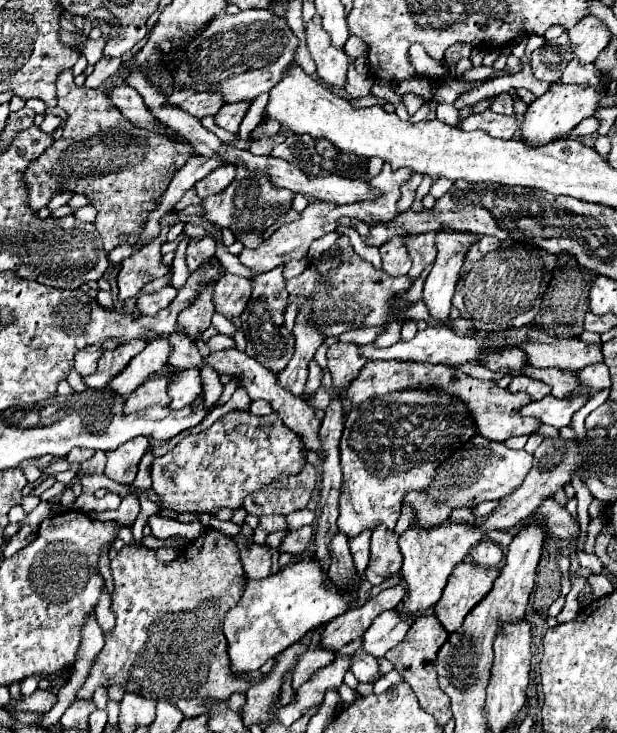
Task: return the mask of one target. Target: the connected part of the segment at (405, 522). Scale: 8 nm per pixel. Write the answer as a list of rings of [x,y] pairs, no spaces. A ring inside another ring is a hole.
[[[404,504],[404,506],[402,506],[402,516],[400,516],[398,524],[396,524],[396,532],[404,532],[404,528],[408,528],[414,520],[416,520],[414,508],[412,508],[410,504]]]

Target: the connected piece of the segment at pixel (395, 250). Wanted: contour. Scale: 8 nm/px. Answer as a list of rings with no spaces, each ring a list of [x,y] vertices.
[[[392,238],[384,246],[380,246],[380,254],[382,254],[382,270],[388,272],[390,276],[404,276],[412,266],[408,250],[400,238]]]

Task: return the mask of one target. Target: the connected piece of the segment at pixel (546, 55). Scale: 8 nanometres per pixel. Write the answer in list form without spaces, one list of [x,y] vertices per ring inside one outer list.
[[[564,32],[560,38],[548,42],[548,46],[542,46],[532,52],[534,76],[548,84],[560,82],[562,70],[572,58],[574,58],[574,52],[570,50],[570,40],[568,40],[568,34]]]

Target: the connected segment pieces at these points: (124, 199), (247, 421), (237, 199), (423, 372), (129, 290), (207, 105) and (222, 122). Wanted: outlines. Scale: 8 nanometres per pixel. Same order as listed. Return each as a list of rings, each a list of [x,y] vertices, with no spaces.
[[[72,70],[62,72],[56,86],[58,106],[68,112],[68,122],[64,136],[56,140],[40,160],[32,162],[24,174],[24,182],[30,188],[28,202],[30,208],[38,212],[48,206],[60,186],[64,186],[66,192],[84,194],[98,210],[94,226],[104,240],[106,254],[110,254],[122,242],[134,244],[140,238],[148,214],[158,208],[172,176],[198,152],[188,142],[134,126],[118,108],[112,108],[100,88],[78,88]]]
[[[228,412],[226,416],[216,420],[208,430],[182,438],[168,454],[152,462],[152,490],[162,498],[162,510],[202,510],[214,514],[218,508],[240,508],[248,494],[266,488],[282,474],[294,476],[302,470],[308,452],[304,450],[304,446],[300,446],[300,438],[288,432],[288,426],[284,426],[278,412],[272,412],[270,416],[254,416],[252,412]]]
[[[240,166],[236,180],[226,188],[226,192],[208,196],[208,200],[202,202],[202,208],[206,210],[206,220],[222,228],[230,228],[236,240],[242,242],[246,248],[258,248],[264,242],[264,232],[276,224],[280,214],[292,210],[294,196],[296,194],[292,194],[290,190],[278,188],[274,182],[270,182],[266,172],[250,172],[248,168]]]
[[[392,360],[390,362],[368,362],[364,372],[360,372],[360,380],[356,380],[356,384],[352,384],[352,404],[356,408],[356,404],[362,404],[364,400],[368,400],[368,396],[382,396],[388,392],[396,392],[400,388],[412,388],[412,384],[436,384],[436,388],[444,388],[446,392],[460,396],[460,400],[464,400],[464,404],[468,404],[472,418],[476,420],[478,434],[482,434],[488,440],[506,442],[512,436],[530,436],[530,434],[538,432],[538,428],[540,428],[540,420],[520,416],[520,408],[532,402],[526,392],[512,394],[512,392],[500,388],[496,382],[472,378],[472,376],[468,376],[460,370],[454,370],[452,366],[444,366],[444,364],[416,364],[416,362],[400,364],[396,360],[394,362]]]
[[[162,226],[160,234],[140,252],[122,260],[122,270],[118,274],[118,298],[122,302],[134,298],[144,284],[168,274],[171,267],[164,266],[160,246],[166,242],[171,226]]]
[[[182,88],[182,90],[174,90],[170,96],[168,96],[168,102],[186,110],[188,114],[192,114],[194,118],[202,118],[202,116],[214,116],[226,102],[224,98],[220,96],[220,92],[214,92],[214,90],[202,90],[202,92],[196,92],[196,90],[188,90],[188,88]]]
[[[242,100],[242,102],[236,102],[236,104],[226,104],[216,116],[216,124],[232,134],[238,134],[238,128],[240,128],[240,122],[244,120],[248,108],[250,108],[252,100]]]

